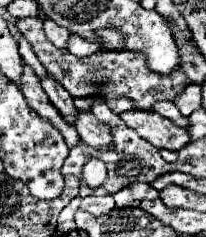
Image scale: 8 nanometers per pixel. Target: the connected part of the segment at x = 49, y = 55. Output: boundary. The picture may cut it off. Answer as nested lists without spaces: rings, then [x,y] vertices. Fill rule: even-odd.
[[[20,19],[16,23],[18,31],[30,41],[36,57],[40,63],[46,67],[54,79],[58,79],[66,91],[72,97],[86,97],[86,95],[102,95],[102,97],[130,97],[138,103],[138,109],[150,109],[154,101],[164,101],[164,99],[174,99],[174,93],[182,91],[190,81],[182,71],[178,75],[170,75],[170,79],[162,79],[162,75],[154,75],[152,71],[146,71],[146,63],[142,63],[142,55],[130,55],[130,51],[98,51],[88,57],[74,57],[66,49],[54,47],[44,31],[42,31],[42,19]],[[162,87],[162,89],[158,89]]]

